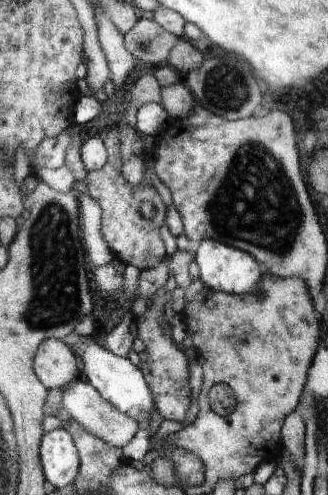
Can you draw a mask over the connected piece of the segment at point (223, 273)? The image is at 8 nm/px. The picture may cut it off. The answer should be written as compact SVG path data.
M213 239L202 240L193 253L200 270L200 278L208 289L232 295L246 295L258 289L258 281L262 278L262 274L259 264L249 253Z

